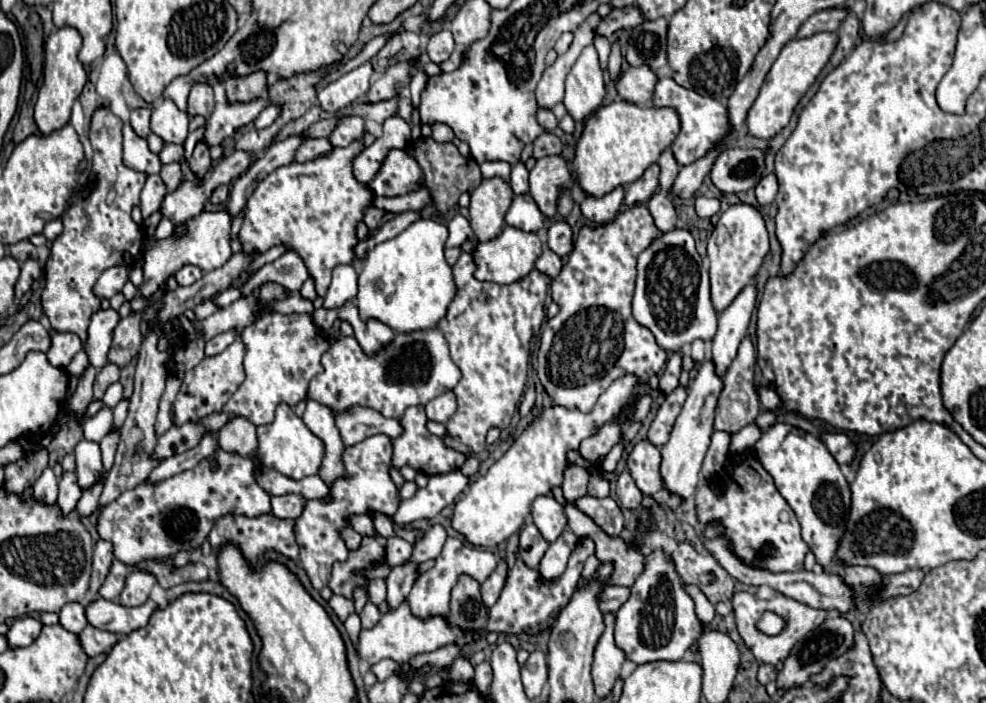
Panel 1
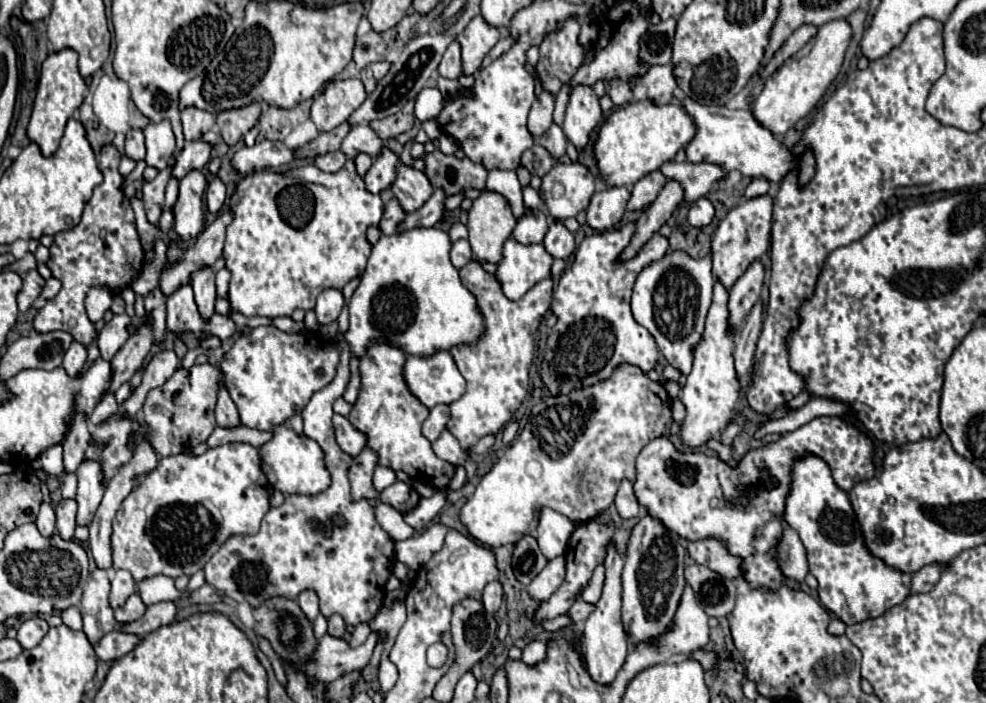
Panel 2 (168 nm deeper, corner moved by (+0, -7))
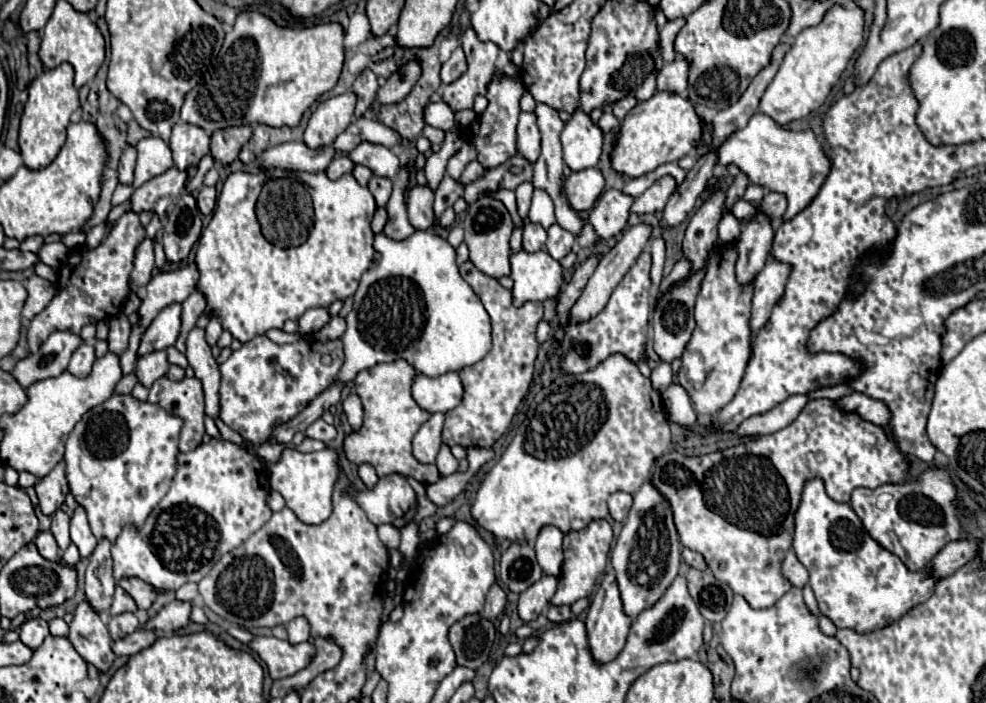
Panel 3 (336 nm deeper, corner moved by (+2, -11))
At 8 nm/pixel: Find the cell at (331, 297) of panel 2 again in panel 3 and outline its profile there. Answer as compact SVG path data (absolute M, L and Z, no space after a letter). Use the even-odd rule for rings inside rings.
M323 307L309 309L309 311L305 311L305 313L301 315L301 319L299 319L299 329L297 329L297 331L303 333L303 335L311 335L311 333L319 331L329 319L331 319L331 317L329 317L327 309L323 309Z

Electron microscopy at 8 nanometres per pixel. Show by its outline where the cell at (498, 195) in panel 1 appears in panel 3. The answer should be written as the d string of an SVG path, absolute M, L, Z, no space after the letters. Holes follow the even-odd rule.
M483 197L475 201L473 205L467 207L465 219L463 219L463 229L465 229L465 243L469 247L469 259L471 263L485 275L493 279L501 279L511 273L509 269L509 239L513 233L513 221L505 205L495 199L495 197Z

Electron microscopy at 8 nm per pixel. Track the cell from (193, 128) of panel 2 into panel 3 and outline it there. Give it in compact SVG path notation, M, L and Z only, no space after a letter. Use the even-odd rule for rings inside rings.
M177 123L173 127L169 149L173 153L173 163L179 171L187 171L197 167L203 155L209 153L209 135L195 125Z

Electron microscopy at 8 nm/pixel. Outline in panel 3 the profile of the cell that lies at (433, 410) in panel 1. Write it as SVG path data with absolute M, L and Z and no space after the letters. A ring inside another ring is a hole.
M433 413L431 419L425 421L417 435L413 437L413 457L419 463L435 463L441 447L441 429L443 413Z

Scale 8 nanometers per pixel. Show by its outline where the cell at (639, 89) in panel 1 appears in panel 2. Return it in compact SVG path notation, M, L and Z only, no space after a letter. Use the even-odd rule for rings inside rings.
M671 65L649 67L645 75L639 77L641 85L647 85L647 99L657 105L667 105L673 101L673 91L677 87Z

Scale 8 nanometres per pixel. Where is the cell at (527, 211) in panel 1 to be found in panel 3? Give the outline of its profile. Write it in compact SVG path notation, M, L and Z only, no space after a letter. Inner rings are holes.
M525 223L523 229L523 249L533 253L545 247L547 241L547 231L539 223Z

